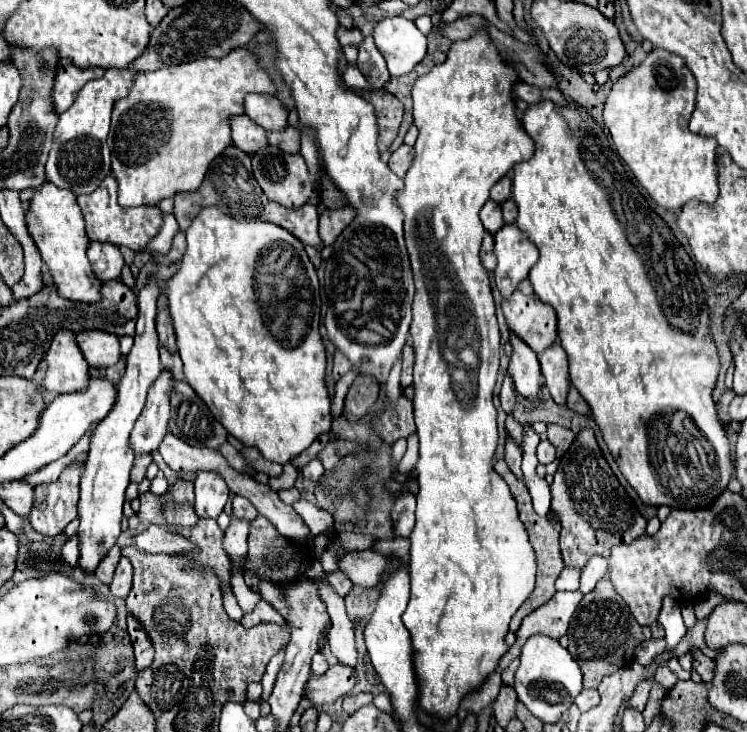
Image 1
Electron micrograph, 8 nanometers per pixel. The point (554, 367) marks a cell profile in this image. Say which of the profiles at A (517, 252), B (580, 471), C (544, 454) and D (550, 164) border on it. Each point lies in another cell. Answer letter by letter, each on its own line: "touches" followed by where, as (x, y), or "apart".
A: apart
B: apart
C: apart
D: touches (567, 360)

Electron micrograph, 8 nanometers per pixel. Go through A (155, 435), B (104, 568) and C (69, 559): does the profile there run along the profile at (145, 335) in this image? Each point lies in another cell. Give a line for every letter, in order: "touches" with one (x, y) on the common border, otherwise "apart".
A: touches (141, 411)
B: touches (104, 557)
C: touches (78, 549)

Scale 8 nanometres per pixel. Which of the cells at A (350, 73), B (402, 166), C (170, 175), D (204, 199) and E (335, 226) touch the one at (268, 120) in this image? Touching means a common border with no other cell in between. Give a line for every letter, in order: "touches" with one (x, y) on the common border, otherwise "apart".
A: apart
B: apart
C: touches (255, 92)
D: apart
E: apart

